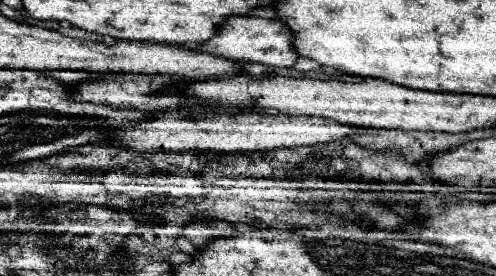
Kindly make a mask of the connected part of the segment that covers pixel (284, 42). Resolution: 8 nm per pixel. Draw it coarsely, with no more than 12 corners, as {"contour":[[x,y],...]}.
{"contour":[[228,17],[208,51],[240,63],[290,67],[290,29],[274,19]]}

